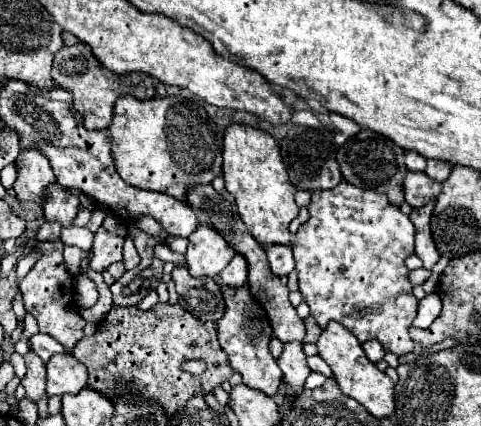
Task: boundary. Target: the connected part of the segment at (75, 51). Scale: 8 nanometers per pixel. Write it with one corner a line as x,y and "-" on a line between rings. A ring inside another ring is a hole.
76,43
72,47
62,47
54,55
52,63
52,79
56,87
68,89
72,93
72,105
82,115
82,123
86,129
106,129
112,121
112,109
118,97
130,93
138,99
150,99
154,97
154,85
148,83
146,87
134,87
128,77
120,77
116,73
110,73
108,69
102,69
98,61
94,61
94,55
90,53
90,47
84,43

